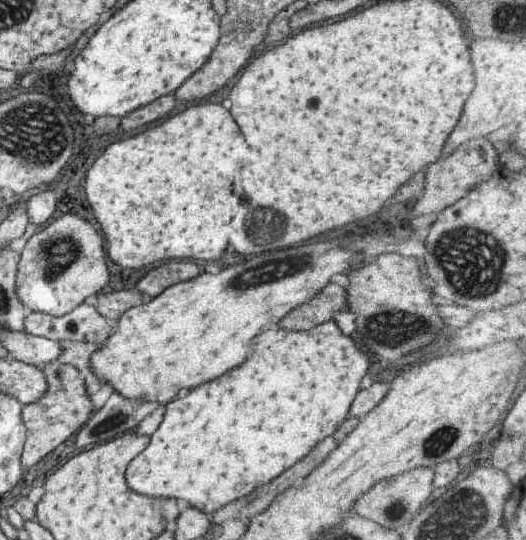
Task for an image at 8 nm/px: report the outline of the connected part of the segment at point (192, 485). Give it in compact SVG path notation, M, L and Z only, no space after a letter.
M333 320L319 323L310 331L314 331L316 339L294 335L296 345L292 345L290 331L262 331L252 339L246 361L214 381L187 390L186 397L166 403L162 425L149 437L146 449L126 467L128 487L142 495L175 499L181 506L192 506L211 515L225 503L272 481L318 441L332 435L360 390L358 383L367 372L368 359L356 339L343 334Z

